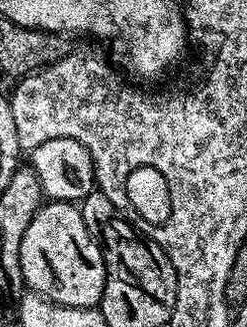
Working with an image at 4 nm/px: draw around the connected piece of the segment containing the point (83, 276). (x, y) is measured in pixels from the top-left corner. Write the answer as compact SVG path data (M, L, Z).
M47 201L38 207L32 216L28 228L24 228L24 240L18 245L18 259L20 260L21 281L26 281L31 291L42 295L51 302L59 302L61 306L75 306L76 308L94 308L103 301L107 293L106 265L102 248L97 238L90 233L84 224L81 209L72 202Z

